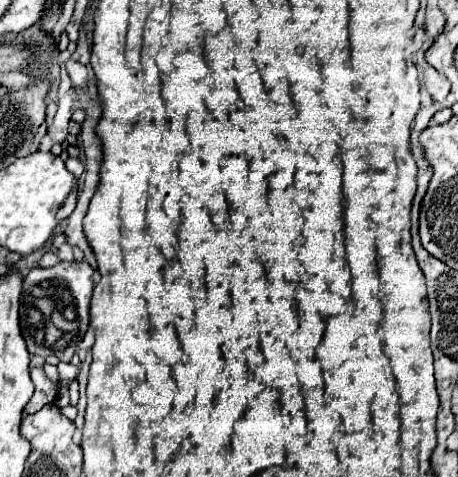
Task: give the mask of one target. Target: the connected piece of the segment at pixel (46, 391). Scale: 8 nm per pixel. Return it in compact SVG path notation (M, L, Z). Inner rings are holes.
M33 368L33 370L31 370L31 380L33 380L33 384L35 384L35 394L33 394L33 398L29 400L29 404L25 406L25 410L27 410L29 414L41 410L45 404L55 402L55 396L57 396L57 388L55 388L55 384L43 374L43 368Z

